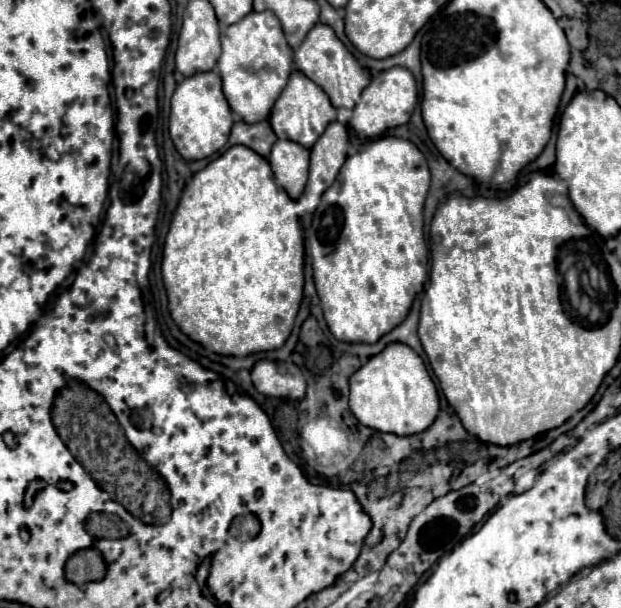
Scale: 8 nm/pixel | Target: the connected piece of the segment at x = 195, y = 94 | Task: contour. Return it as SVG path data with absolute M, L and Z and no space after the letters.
M203 72L195 74L191 78L185 78L173 98L171 98L171 118L169 118L169 134L177 148L177 152L183 156L183 160L201 160L217 150L221 150L227 144L229 132L233 126L233 114L231 108L223 96L221 90L221 78L215 72Z

